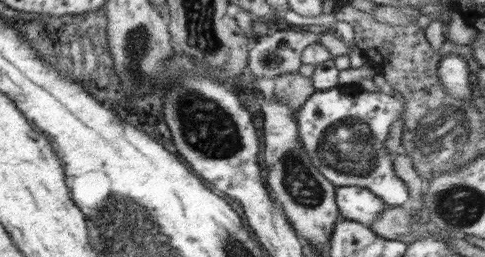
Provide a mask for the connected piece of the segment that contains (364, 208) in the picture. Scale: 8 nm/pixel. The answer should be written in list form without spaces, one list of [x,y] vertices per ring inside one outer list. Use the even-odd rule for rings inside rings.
[[[338,186],[336,205],[345,219],[369,226],[389,206],[369,189],[358,186]]]

